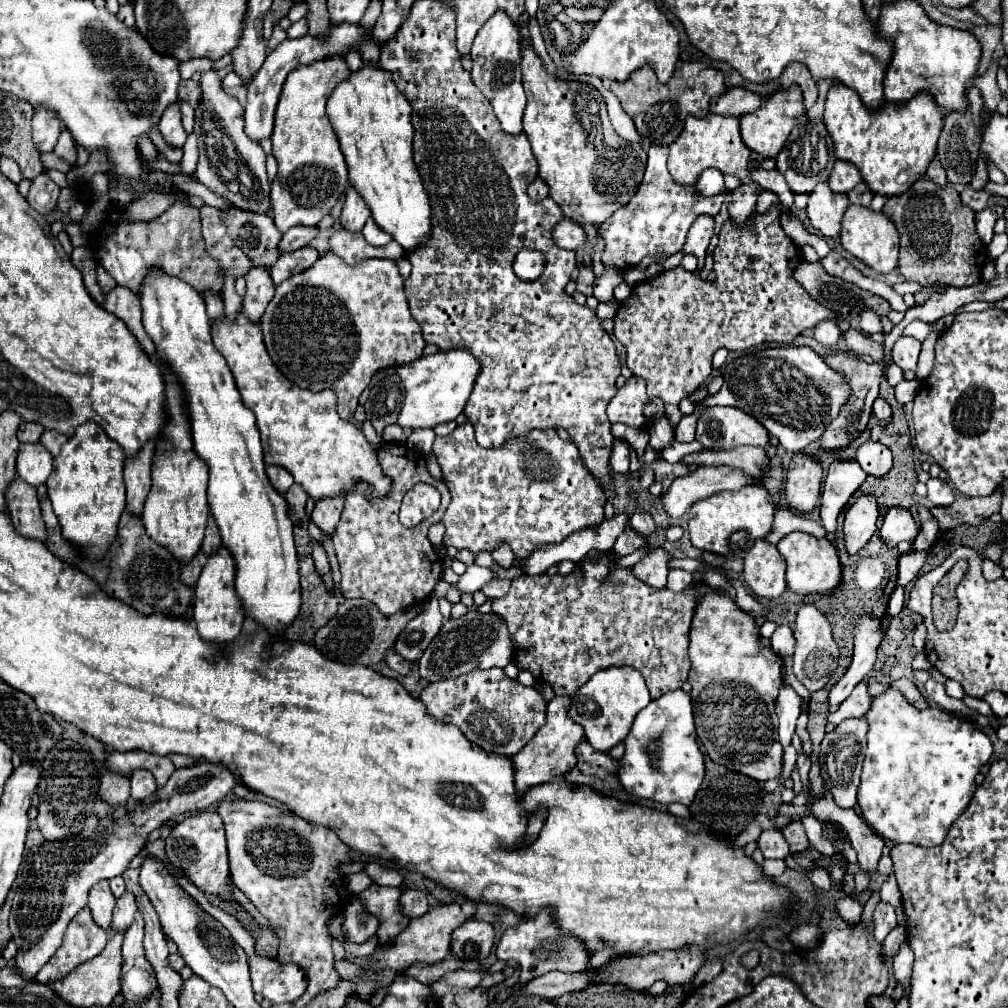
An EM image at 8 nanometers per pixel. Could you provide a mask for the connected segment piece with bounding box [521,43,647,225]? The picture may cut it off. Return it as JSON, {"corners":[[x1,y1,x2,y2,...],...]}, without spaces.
{"corners":[[525,43,521,71,527,95,523,131,539,163,539,177,549,185,549,197,559,203,565,217,581,225,601,225,611,213,625,207,639,189,647,153,641,143,631,143,617,135,607,117,603,97,591,85,549,75,541,59]]}

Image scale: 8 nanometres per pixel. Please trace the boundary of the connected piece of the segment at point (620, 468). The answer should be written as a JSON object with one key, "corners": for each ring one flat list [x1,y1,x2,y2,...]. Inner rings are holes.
{"corners":[[615,441,613,453,611,453,611,469,621,475,629,473,629,445,627,443]]}

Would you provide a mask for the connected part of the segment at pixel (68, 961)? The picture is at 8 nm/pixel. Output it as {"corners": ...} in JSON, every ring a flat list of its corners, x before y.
{"corners":[[85,907,77,917,73,917,71,925,67,927,63,945,55,951,51,961,37,973,39,983,59,981,75,971,83,961,97,957,107,945,107,931,101,929,89,909]]}

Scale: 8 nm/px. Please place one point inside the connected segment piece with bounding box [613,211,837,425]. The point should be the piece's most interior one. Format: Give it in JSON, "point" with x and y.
{"point":[671,326]}

